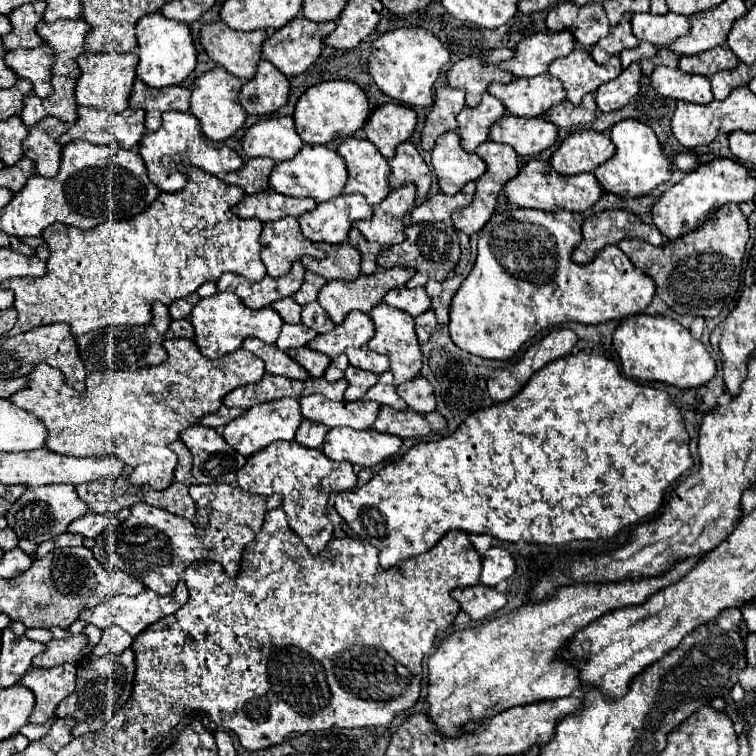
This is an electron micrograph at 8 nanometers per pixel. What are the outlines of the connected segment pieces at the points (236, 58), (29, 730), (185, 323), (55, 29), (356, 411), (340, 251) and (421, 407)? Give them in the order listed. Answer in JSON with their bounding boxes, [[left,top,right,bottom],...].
[[200,20,268,80],[20,722,52,742],[164,318,194,340],[36,20,90,78],[300,394,380,430],[302,242,360,280],[396,376,436,412]]

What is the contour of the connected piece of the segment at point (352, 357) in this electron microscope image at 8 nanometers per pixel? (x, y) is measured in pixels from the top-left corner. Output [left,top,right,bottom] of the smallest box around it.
[346,348,390,374]

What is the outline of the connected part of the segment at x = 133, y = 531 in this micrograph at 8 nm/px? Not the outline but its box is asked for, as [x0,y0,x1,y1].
[104,484,266,596]

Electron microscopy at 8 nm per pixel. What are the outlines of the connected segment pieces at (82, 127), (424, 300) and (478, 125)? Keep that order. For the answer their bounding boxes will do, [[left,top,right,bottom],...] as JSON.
[[58,106,146,150],[384,286,430,318],[456,92,506,152]]

